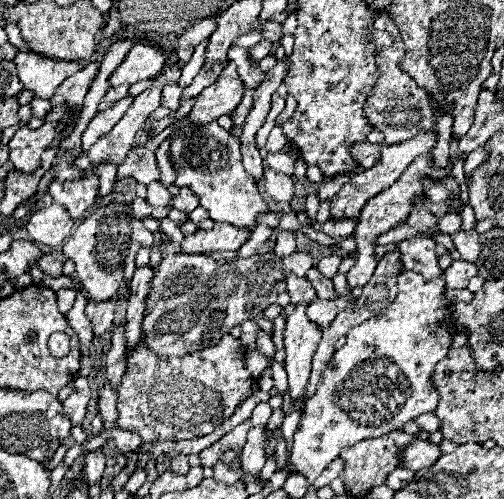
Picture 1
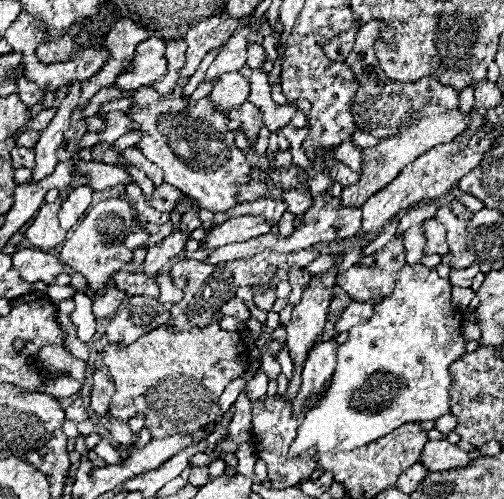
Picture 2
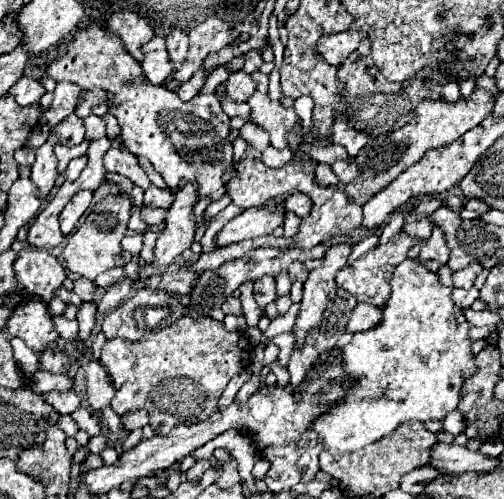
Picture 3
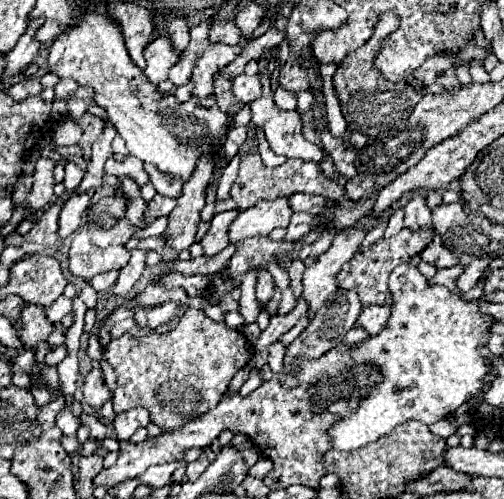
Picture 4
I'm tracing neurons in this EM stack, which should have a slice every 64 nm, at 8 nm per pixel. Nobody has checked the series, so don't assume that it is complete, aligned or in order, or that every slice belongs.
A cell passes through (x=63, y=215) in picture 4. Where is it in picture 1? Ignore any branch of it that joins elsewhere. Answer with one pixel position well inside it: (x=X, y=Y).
(x=77, y=196)

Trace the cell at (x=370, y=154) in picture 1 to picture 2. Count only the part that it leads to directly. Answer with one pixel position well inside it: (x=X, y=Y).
(x=348, y=153)

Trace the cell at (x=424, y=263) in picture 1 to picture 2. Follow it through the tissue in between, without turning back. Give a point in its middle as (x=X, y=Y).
(x=414, y=239)

